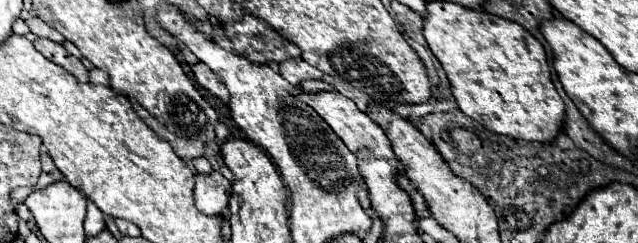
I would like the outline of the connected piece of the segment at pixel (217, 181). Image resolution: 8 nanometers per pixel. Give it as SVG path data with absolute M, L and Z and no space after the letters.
M197 174L195 176L195 204L197 208L207 214L221 214L229 206L229 194L231 194L231 182L219 174Z

